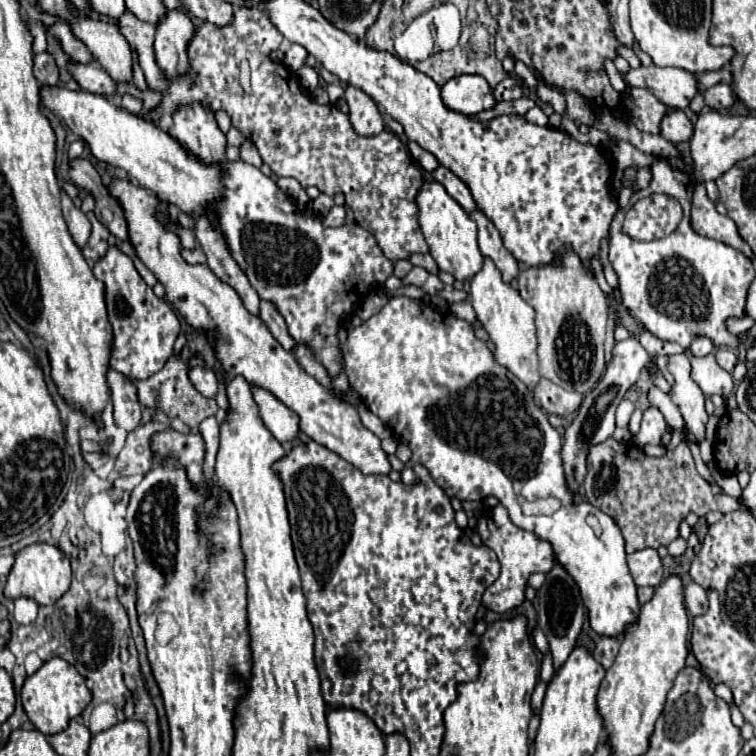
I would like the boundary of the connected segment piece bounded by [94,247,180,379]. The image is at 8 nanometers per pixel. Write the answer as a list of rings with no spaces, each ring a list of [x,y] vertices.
[[[110,247],[108,253],[94,265],[94,275],[106,285],[108,319],[114,329],[114,347],[110,367],[130,379],[148,379],[158,373],[174,351],[174,341],[180,333],[180,321],[174,309],[158,299],[152,289],[138,275],[132,259],[118,247]]]

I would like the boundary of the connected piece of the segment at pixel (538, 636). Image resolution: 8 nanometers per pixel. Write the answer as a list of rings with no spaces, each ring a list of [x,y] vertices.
[[[535,628],[533,630],[532,637],[533,637],[534,646],[537,648],[537,650],[546,655],[546,653],[550,651],[550,647],[548,644],[548,640],[546,639],[546,636],[541,631],[541,629]]]

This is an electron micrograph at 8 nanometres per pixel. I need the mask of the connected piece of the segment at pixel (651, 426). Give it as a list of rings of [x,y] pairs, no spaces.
[[[648,407],[644,411],[644,419],[642,419],[640,431],[634,437],[634,441],[640,443],[640,445],[660,445],[666,427],[668,425],[666,425],[664,415],[656,407]]]

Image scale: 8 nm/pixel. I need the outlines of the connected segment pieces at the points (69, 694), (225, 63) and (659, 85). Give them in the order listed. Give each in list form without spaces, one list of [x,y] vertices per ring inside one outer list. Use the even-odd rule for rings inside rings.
[[[60,657],[44,661],[44,665],[24,681],[24,687],[20,693],[20,701],[28,719],[44,735],[54,735],[64,731],[70,719],[78,717],[82,709],[90,703],[90,699],[92,699],[92,693],[88,691],[84,677],[76,671],[74,665],[70,665]]]
[[[236,9],[232,23],[224,27],[202,23],[196,29],[194,37],[188,43],[188,61],[190,71],[180,75],[168,91],[164,91],[162,101],[152,109],[144,111],[146,121],[156,121],[162,113],[176,113],[180,105],[204,103],[208,109],[224,109],[230,115],[232,127],[240,129],[240,133],[256,145],[258,137],[258,153],[262,161],[272,169],[274,175],[294,177],[302,187],[316,185],[320,193],[334,197],[342,193],[346,197],[346,205],[352,207],[356,223],[362,229],[368,229],[382,253],[390,259],[408,259],[410,253],[428,253],[428,245],[418,225],[418,209],[416,209],[416,193],[422,185],[422,173],[412,161],[406,145],[388,129],[378,133],[376,137],[360,137],[348,119],[336,105],[320,105],[310,99],[302,89],[298,89],[298,77],[290,75],[290,69],[282,63],[270,59],[270,53],[278,49],[282,43],[282,33],[272,25],[272,21],[260,9]],[[248,59],[252,69],[252,95],[246,95],[240,87],[240,61]]]
[[[638,67],[630,69],[622,79],[630,87],[644,87],[652,91],[666,107],[670,109],[686,109],[692,97],[698,93],[694,73],[686,69],[672,69],[672,67]]]

